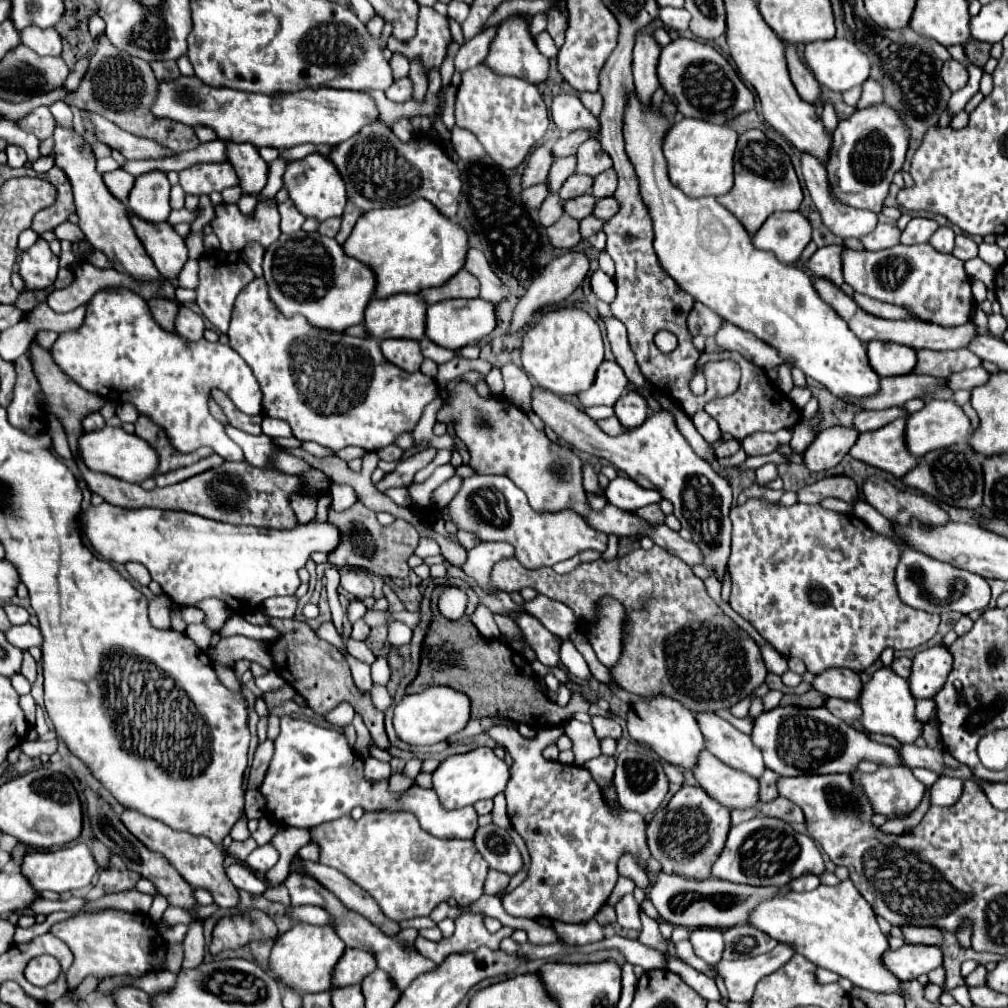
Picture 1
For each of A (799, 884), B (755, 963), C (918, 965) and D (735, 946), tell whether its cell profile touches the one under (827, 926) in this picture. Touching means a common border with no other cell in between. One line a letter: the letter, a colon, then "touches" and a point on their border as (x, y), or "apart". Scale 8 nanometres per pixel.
A: touches (805, 891)
B: touches (789, 944)
C: touches (889, 968)
D: touches (763, 931)

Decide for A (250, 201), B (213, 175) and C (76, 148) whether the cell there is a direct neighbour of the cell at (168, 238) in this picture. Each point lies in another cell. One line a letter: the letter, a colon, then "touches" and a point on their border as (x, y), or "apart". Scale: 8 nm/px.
A: apart
B: apart
C: touches (143, 246)

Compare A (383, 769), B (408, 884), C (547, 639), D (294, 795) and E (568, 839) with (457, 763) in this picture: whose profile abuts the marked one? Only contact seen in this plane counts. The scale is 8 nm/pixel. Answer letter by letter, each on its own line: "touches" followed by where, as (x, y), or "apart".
A: apart
B: apart
C: apart
D: touches (444, 807)
E: touches (507, 779)

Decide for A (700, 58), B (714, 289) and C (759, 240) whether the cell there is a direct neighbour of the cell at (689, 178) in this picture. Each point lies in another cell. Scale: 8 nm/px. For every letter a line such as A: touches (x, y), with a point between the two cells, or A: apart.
A: touches (707, 121)
B: touches (668, 175)
C: apart

